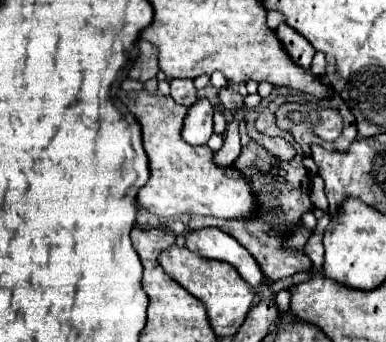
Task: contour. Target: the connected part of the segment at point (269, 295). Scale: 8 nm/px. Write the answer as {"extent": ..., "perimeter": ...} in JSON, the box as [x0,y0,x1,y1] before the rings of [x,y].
{"extent":[185,228,275,304],"perimeter":[[[203,228],[197,232],[187,232],[185,240],[185,246],[197,252],[199,256],[231,264],[259,296],[259,300],[275,304],[275,292],[271,284],[267,284],[261,268],[255,264],[255,258],[233,236],[227,236],[219,228]]]}

